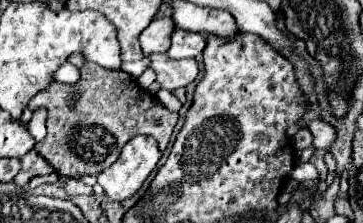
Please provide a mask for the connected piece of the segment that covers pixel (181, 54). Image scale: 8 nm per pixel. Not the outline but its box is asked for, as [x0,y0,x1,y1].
[167,28,205,60]

